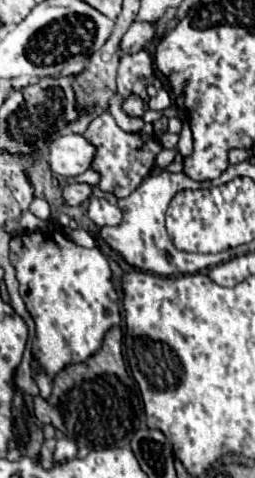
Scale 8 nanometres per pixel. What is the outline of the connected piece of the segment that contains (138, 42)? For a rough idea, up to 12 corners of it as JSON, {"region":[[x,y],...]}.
{"region":[[133,22],[121,40],[123,52],[137,52],[155,36],[155,24]]}

